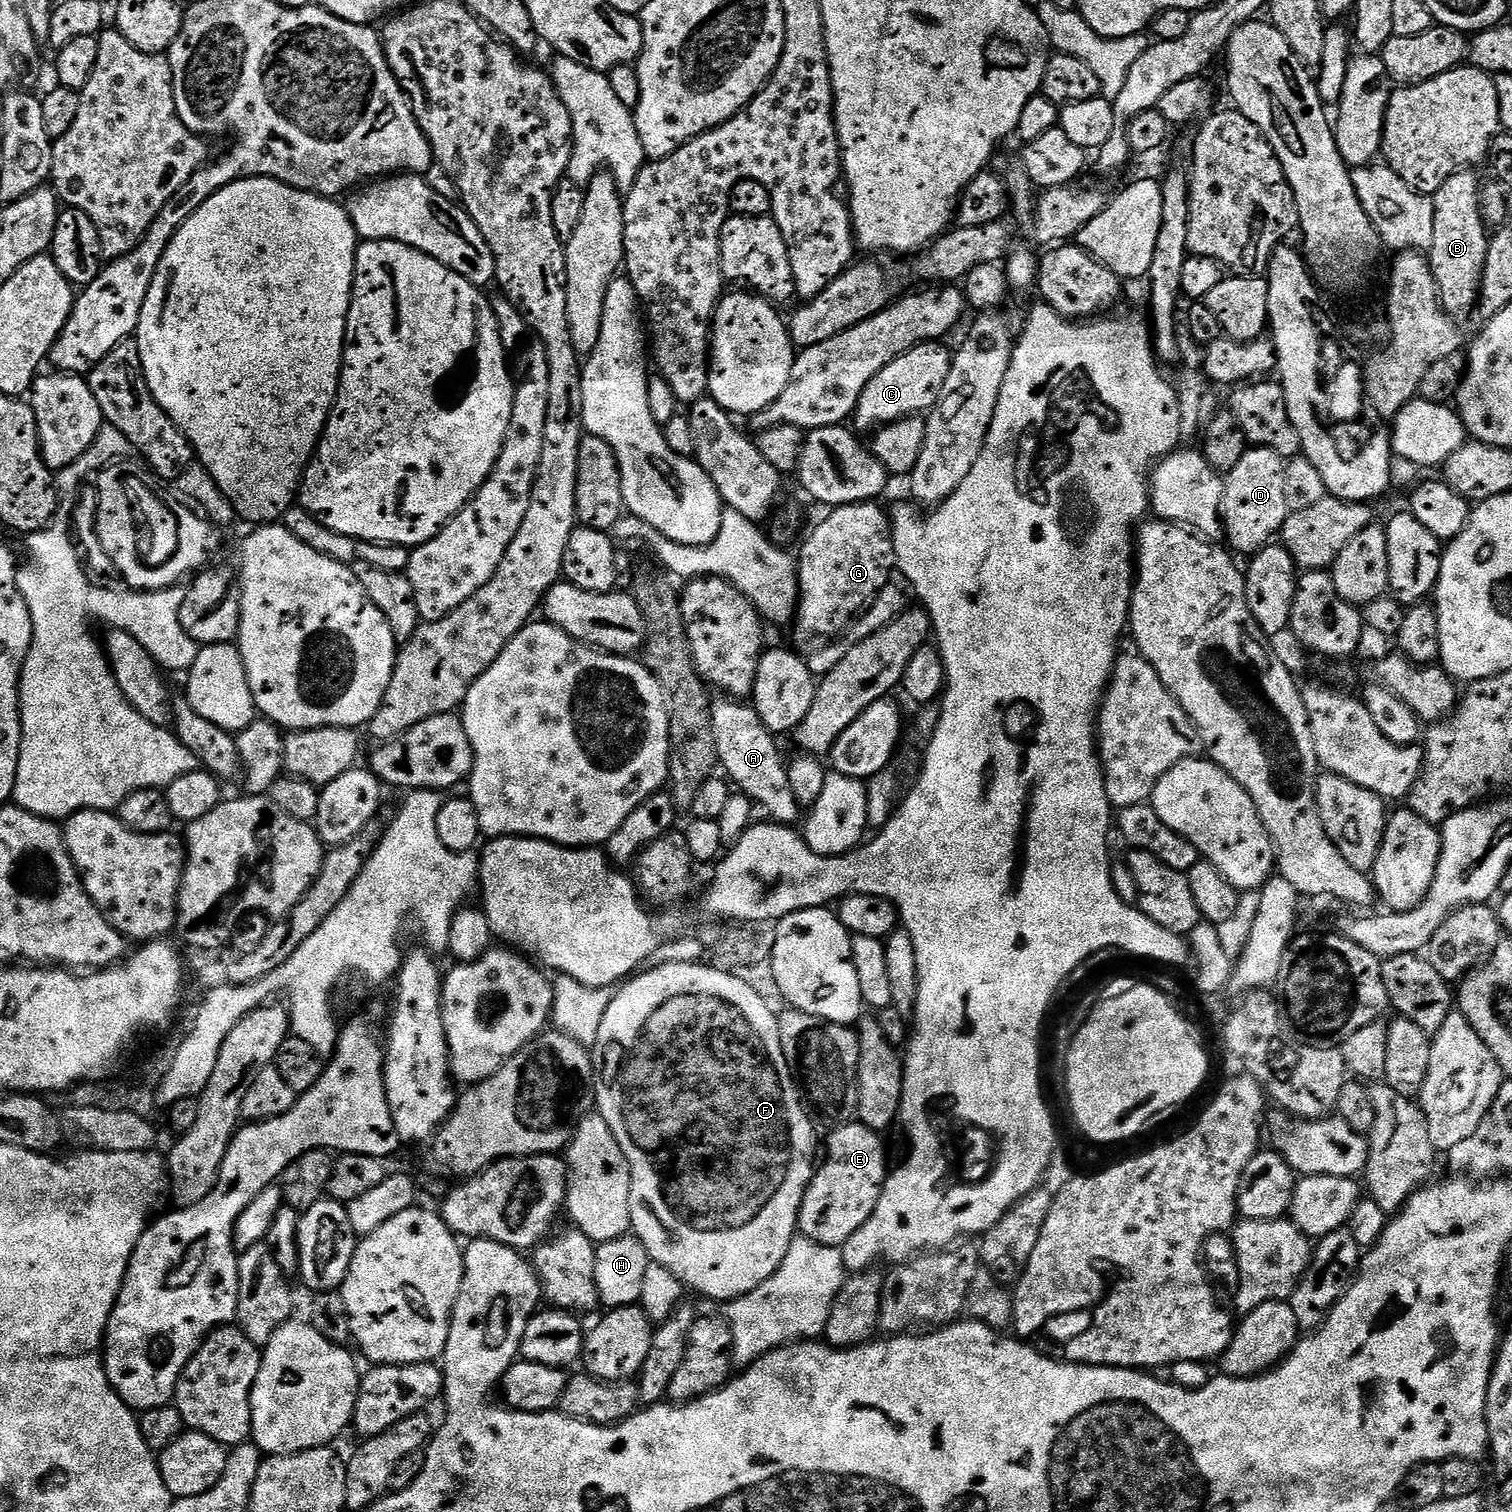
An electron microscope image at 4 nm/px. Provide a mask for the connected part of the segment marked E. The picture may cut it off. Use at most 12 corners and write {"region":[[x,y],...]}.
{"region":[[831,1129],[799,1231],[847,1245],[874,1214],[890,1165],[881,1133]]}

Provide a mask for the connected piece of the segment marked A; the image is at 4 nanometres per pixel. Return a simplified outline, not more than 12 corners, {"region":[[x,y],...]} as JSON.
{"region":[[711,703],[724,774],[771,821],[795,825],[775,735],[755,707]]}

